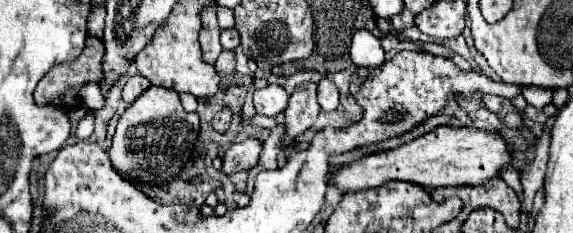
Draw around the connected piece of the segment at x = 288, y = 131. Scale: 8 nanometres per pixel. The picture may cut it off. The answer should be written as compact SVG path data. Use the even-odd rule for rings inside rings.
M314 82L298 84L290 96L288 108L284 110L286 124L282 134L282 146L292 146L296 136L312 128L318 112L320 112L320 106L316 102L316 84Z

